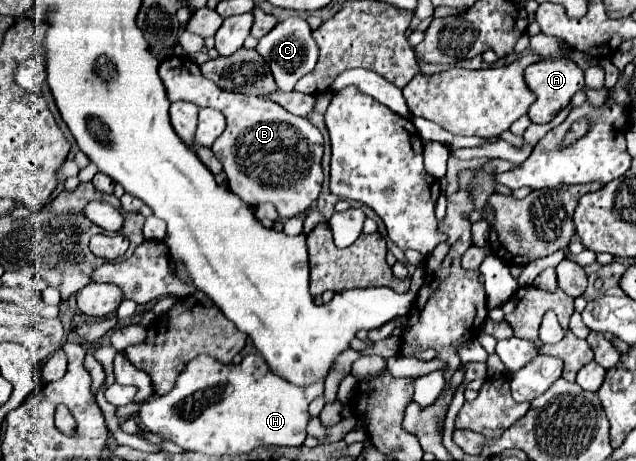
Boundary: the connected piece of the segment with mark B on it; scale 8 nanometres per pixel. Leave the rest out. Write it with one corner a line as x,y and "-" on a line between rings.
170,56
162,60
158,74
166,86
170,102
188,100
200,108
216,108
226,116
226,134
218,136
212,152
224,166
228,188
248,206
256,208
270,202
276,206
280,218
292,218
302,214
318,198
324,180
324,138
308,118
290,114
280,104
262,96
242,96
220,90
214,82
204,78
198,64
186,56

